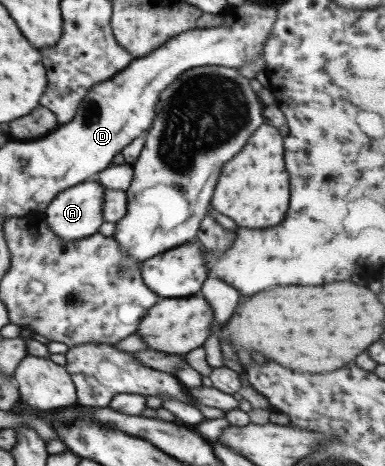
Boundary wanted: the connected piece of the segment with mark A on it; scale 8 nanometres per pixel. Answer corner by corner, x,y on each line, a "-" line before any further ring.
94,179
75,184
60,191
39,215
45,221
48,230
56,238
65,241
88,238
88,236
97,233
98,228
103,224
102,203
104,191
105,187

